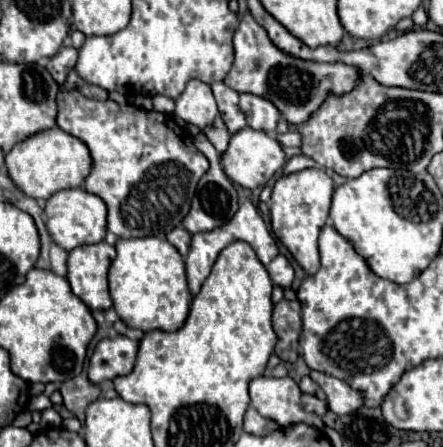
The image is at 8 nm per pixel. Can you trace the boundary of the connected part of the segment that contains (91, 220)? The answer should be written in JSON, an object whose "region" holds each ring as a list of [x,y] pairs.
{"region":[[[62,189],[54,193],[44,207],[44,221],[48,233],[66,251],[72,251],[80,245],[94,245],[100,243],[106,235],[106,205],[100,197],[84,191],[84,189]]]}

